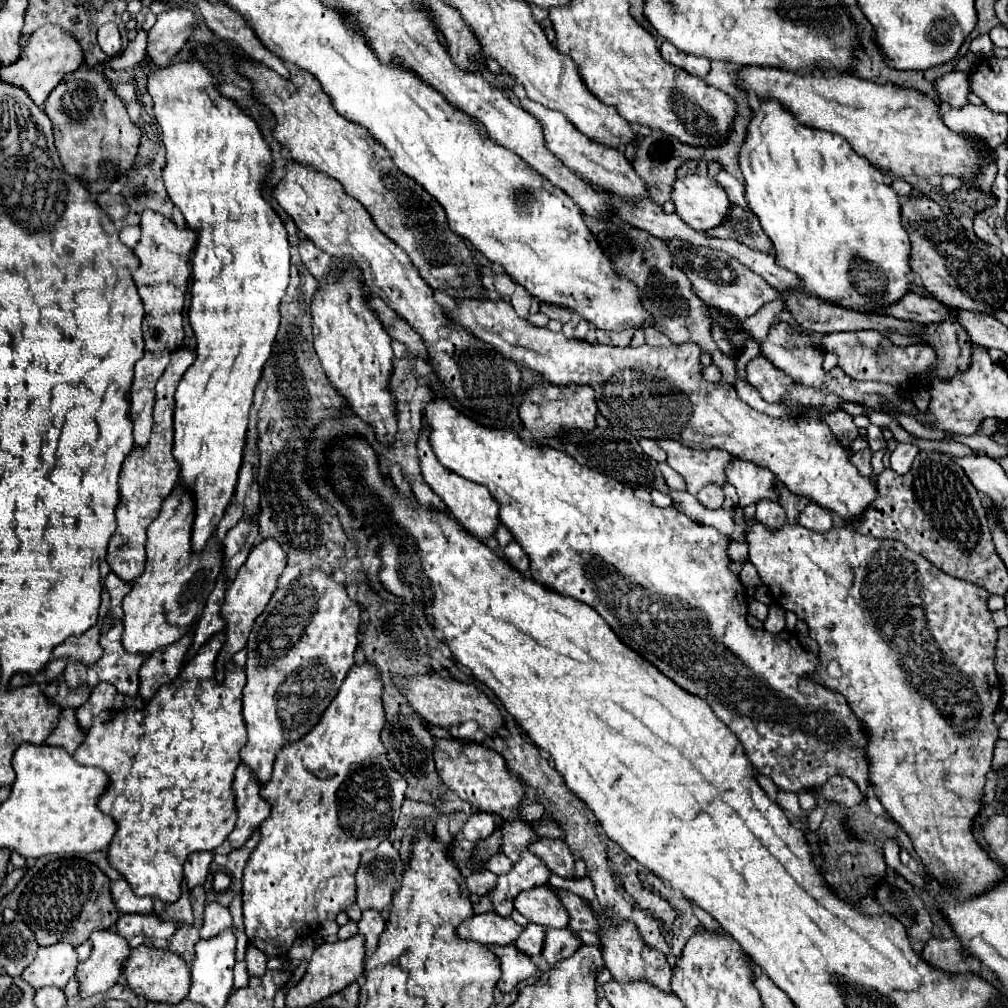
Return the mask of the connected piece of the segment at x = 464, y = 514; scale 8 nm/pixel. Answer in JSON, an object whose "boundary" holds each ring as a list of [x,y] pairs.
{"boundary":[[[427,428],[421,430],[421,436],[417,440],[417,450],[419,450],[419,462],[421,462],[421,472],[425,482],[431,486],[431,490],[445,502],[445,506],[449,508],[449,512],[475,536],[479,536],[481,540],[495,536],[499,522],[499,504],[495,502],[495,498],[491,496],[491,492],[475,482],[469,482],[467,478],[461,478],[459,474],[447,470],[445,466],[439,464],[439,460],[435,458],[435,454],[431,452],[431,446],[427,442]]]}

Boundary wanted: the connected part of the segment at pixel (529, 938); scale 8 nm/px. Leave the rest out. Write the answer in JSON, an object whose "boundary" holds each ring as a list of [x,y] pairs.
{"boundary":[[[529,924],[521,936],[515,940],[515,948],[519,948],[523,954],[527,956],[535,956],[541,952],[543,948],[543,938],[545,938],[545,930],[543,926],[535,926],[535,924]]]}

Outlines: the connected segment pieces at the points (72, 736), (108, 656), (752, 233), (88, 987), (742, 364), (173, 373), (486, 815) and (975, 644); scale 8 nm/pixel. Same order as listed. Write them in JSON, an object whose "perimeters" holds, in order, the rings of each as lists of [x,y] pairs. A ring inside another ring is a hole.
{"perimeters":[[[[67,708],[61,712],[59,716],[59,724],[57,728],[51,732],[51,736],[45,740],[47,746],[57,746],[57,748],[63,748],[67,750],[69,754],[75,752],[75,748],[83,742],[83,732],[79,730],[77,726],[77,720],[75,720],[75,710],[73,708]]],[[[117,620],[113,624],[113,628],[107,634],[101,636],[99,644],[103,648],[103,656],[91,668],[87,668],[87,666],[83,666],[79,662],[67,664],[67,668],[65,668],[65,682],[69,684],[69,688],[79,688],[79,684],[97,686],[99,682],[105,680],[105,682],[111,682],[117,688],[117,692],[121,692],[125,696],[133,696],[133,698],[137,696],[137,690],[139,690],[139,674],[137,672],[139,672],[139,668],[141,668],[141,664],[143,664],[143,660],[147,656],[125,652],[123,646],[121,646],[121,634],[123,634],[123,624],[121,624],[121,620]]],[[[731,204],[731,212],[727,214],[727,220],[719,224],[719,228],[711,232],[703,232],[711,238],[731,238],[739,244],[747,244],[749,248],[755,248],[759,252],[773,254],[771,240],[763,232],[757,216],[749,208],[739,208],[737,204]]],[[[111,930],[93,932],[89,940],[93,944],[91,956],[85,962],[79,962],[75,970],[79,998],[91,998],[93,994],[107,992],[117,982],[123,962],[129,956],[127,940]]],[[[753,337],[747,339],[746,345],[745,345],[745,351],[743,354],[740,355],[739,360],[736,363],[737,375],[740,378],[743,378],[744,380],[746,380],[745,368],[747,365],[747,362],[749,362],[749,360],[755,358],[760,354],[761,354],[760,347],[757,340],[754,339]]],[[[185,348],[175,350],[171,354],[171,362],[155,386],[157,398],[155,398],[155,406],[153,406],[151,440],[143,448],[133,448],[133,452],[125,460],[125,468],[123,468],[121,478],[119,478],[121,502],[115,510],[117,532],[113,534],[113,538],[109,542],[107,564],[109,564],[111,572],[115,572],[127,584],[135,582],[143,574],[143,568],[145,568],[145,530],[155,520],[155,516],[159,514],[163,500],[169,496],[169,492],[173,490],[173,486],[177,484],[177,478],[179,478],[179,468],[175,468],[177,464],[175,464],[173,454],[171,454],[171,448],[173,448],[173,408],[175,408],[173,394],[175,394],[175,388],[183,376],[183,372],[191,366],[193,360],[195,360],[195,354],[185,350]]],[[[475,812],[461,828],[463,836],[471,842],[489,836],[493,830],[497,830],[503,824],[501,816],[495,816],[493,812]]],[[[745,518],[743,526],[745,526],[745,542],[749,546],[749,558],[751,558],[751,564],[757,568],[761,582],[769,590],[773,590],[771,596],[777,602],[777,606],[797,614],[797,618],[807,622],[809,636],[813,640],[817,640],[817,644],[819,644],[819,666],[815,672],[817,680],[821,684],[825,684],[827,688],[839,690],[847,698],[853,714],[863,724],[863,728],[867,732],[865,752],[867,752],[867,760],[869,760],[869,782],[873,786],[873,792],[881,800],[885,810],[891,814],[891,818],[909,834],[917,854],[921,856],[921,862],[925,864],[925,870],[937,882],[951,886],[959,900],[967,900],[979,892],[985,892],[995,882],[1007,878],[1005,870],[999,864],[995,864],[987,856],[987,852],[983,852],[983,848],[977,844],[977,840],[971,834],[971,820],[981,810],[979,800],[983,796],[985,776],[991,768],[995,742],[999,740],[999,730],[993,724],[993,714],[997,710],[997,706],[1001,704],[1001,686],[1003,684],[1001,684],[1001,680],[995,672],[995,666],[993,666],[997,626],[993,624],[991,612],[987,608],[989,592],[983,592],[983,588],[979,588],[971,582],[947,576],[941,568],[935,568],[935,564],[931,564],[923,556],[911,552],[907,546],[899,544],[897,540],[879,540],[873,536],[863,536],[863,534],[849,530],[849,528],[831,528],[829,532],[813,532],[813,530],[803,528],[801,524],[791,524],[789,520],[785,520],[783,528],[777,528],[775,532],[767,532],[767,528],[763,528],[763,524],[755,524],[755,518]]]]}

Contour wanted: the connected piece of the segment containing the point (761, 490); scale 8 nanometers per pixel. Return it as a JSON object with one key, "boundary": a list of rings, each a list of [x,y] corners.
{"boundary":[[[731,458],[731,464],[727,464],[727,480],[737,488],[741,508],[763,498],[779,498],[775,476],[771,476],[765,468],[759,468],[759,464],[751,464],[751,460]]]}

